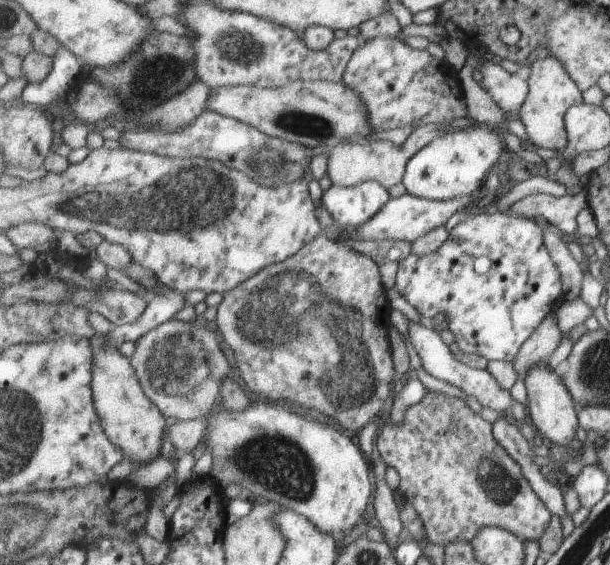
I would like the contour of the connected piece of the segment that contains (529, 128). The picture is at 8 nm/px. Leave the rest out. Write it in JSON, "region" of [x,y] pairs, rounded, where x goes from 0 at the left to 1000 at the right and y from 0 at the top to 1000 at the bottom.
{"region":[[[898,94],[884,97],[859,133],[867,145],[867,170],[854,191],[852,212],[861,223],[862,241],[877,260],[923,269],[931,255],[926,202],[938,188],[949,188],[956,181],[956,165],[938,145],[925,113]]]}

